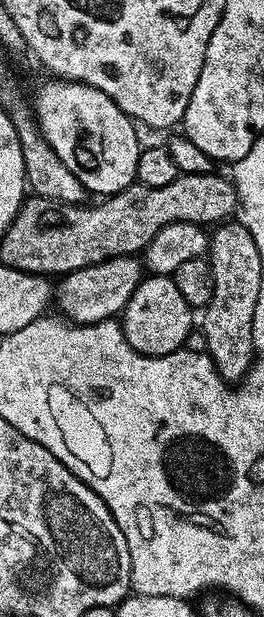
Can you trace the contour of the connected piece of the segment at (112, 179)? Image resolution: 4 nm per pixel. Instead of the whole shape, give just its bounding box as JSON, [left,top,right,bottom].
[34,78,142,198]

